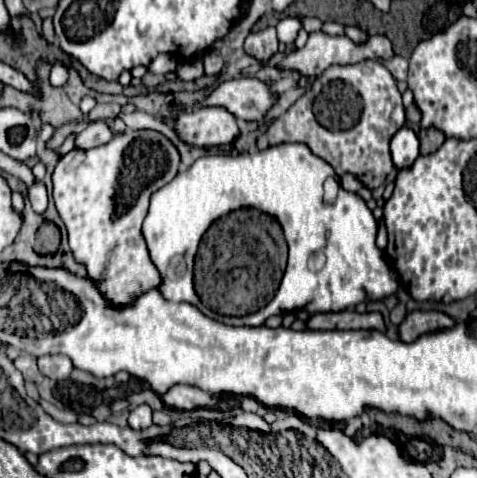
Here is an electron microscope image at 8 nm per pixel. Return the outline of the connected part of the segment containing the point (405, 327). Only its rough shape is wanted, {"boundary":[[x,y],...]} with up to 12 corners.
{"boundary":[[414,310],[404,318],[400,340],[446,330],[454,320],[444,312]]}

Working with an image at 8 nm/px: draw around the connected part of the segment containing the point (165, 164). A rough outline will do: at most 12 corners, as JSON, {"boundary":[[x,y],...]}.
{"boundary":[[156,130],[70,150],[52,198],[112,304],[162,284],[144,258],[150,196],[174,180]]}

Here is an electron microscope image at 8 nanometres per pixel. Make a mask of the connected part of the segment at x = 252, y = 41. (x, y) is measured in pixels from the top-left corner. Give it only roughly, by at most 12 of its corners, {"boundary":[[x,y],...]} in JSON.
{"boundary":[[276,28],[252,32],[244,52],[268,60],[278,50]]}

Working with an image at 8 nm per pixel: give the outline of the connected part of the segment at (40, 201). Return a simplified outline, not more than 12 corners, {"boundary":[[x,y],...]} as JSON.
{"boundary":[[42,182],[28,186],[32,208],[42,214],[48,206]]}

